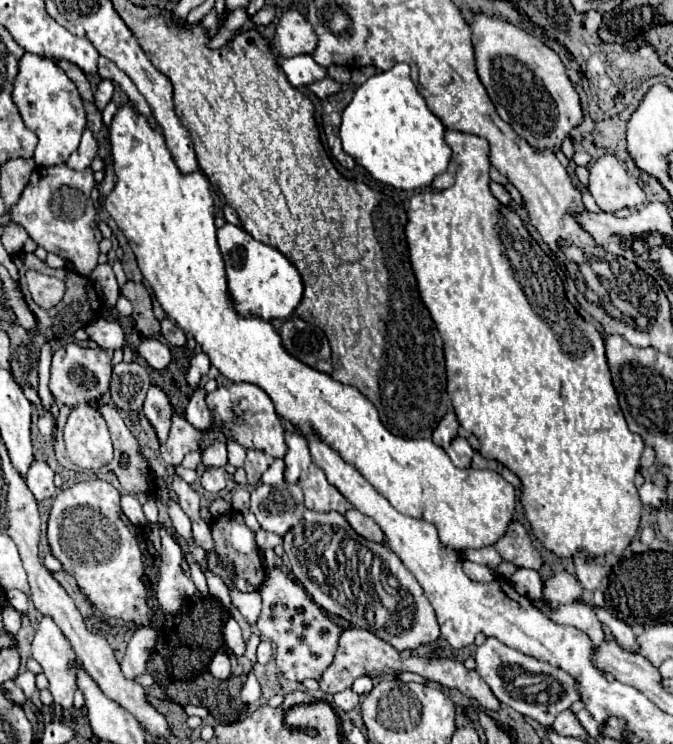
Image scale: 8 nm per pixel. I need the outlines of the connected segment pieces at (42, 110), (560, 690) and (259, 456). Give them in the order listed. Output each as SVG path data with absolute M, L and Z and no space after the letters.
M26 52L18 62L18 74L14 78L12 102L16 104L24 124L38 136L38 146L34 150L34 162L38 166L56 166L68 160L68 156L78 148L80 136L84 132L84 106L74 82L64 74L64 70L50 58Z
M488 638L482 646L478 646L476 672L482 676L482 680L490 686L490 690L500 702L508 704L510 708L528 718L538 720L544 726L550 726L560 712L568 710L576 700L580 700L576 680L568 672L558 666L552 666L546 660L538 660L514 648L508 648L496 638Z
M248 450L244 470L246 470L250 486L256 486L260 482L260 476L266 472L266 468L272 464L272 460L274 460L272 456L268 456L268 454L260 452L260 450Z

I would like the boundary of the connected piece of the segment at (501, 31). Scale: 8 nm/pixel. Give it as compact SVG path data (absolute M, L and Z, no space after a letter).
M472 14L468 22L476 50L476 72L498 116L536 152L560 150L562 140L570 136L572 128L582 124L582 106L558 54L506 20Z

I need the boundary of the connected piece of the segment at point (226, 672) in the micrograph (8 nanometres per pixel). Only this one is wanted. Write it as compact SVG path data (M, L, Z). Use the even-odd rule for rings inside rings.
M216 654L208 666L210 674L218 680L226 680L230 676L230 660L226 654Z

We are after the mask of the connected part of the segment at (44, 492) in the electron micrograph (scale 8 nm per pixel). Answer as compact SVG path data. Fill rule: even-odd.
M34 460L28 476L26 476L26 484L32 490L36 500L48 500L56 494L56 486L54 486L54 472L50 470L50 466L44 460Z

